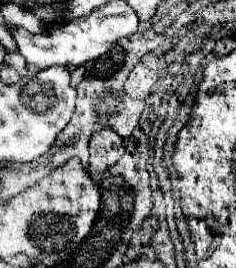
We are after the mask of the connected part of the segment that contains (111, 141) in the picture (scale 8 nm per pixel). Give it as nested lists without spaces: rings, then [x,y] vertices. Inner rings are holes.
[[[104,128],[104,130],[94,132],[90,138],[88,172],[90,174],[104,174],[122,158],[122,154],[124,154],[124,142],[112,128]]]

